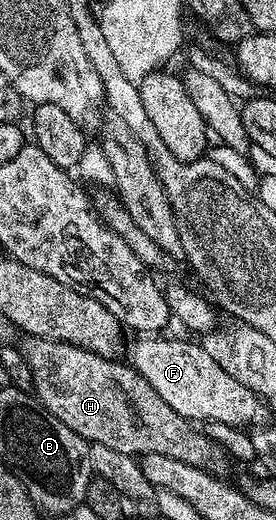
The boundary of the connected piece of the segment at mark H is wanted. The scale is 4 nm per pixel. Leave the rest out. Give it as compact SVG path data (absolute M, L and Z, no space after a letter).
M30 335L22 339L21 352L33 375L34 396L69 431L77 431L91 445L109 447L136 459L145 455L169 455L169 459L181 459L181 463L189 463L189 467L197 467L215 477L226 476L230 471L233 461L226 450L186 417L177 415L130 364L98 357L64 341Z

